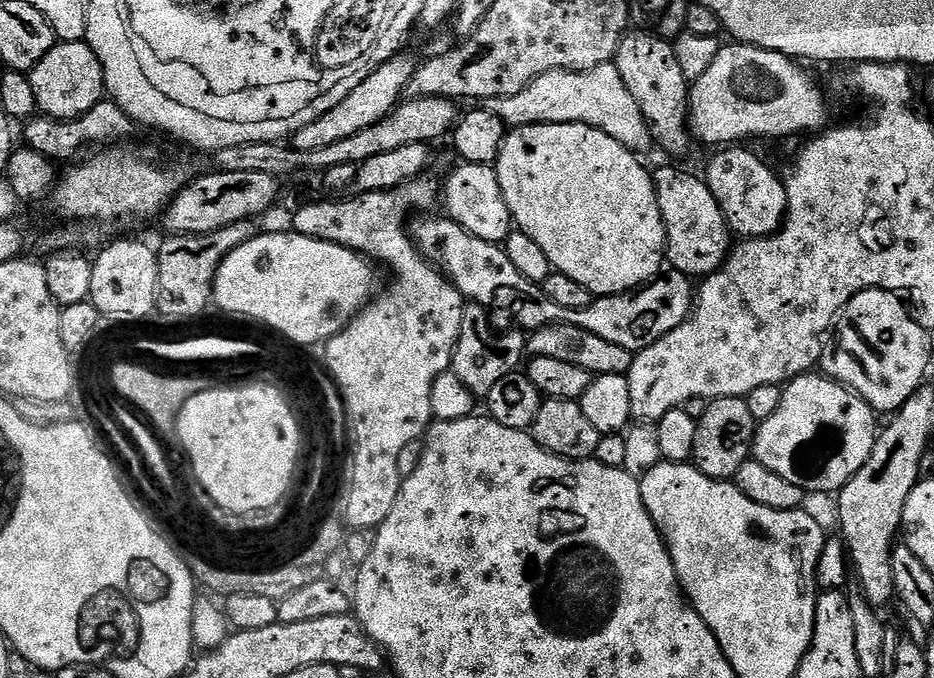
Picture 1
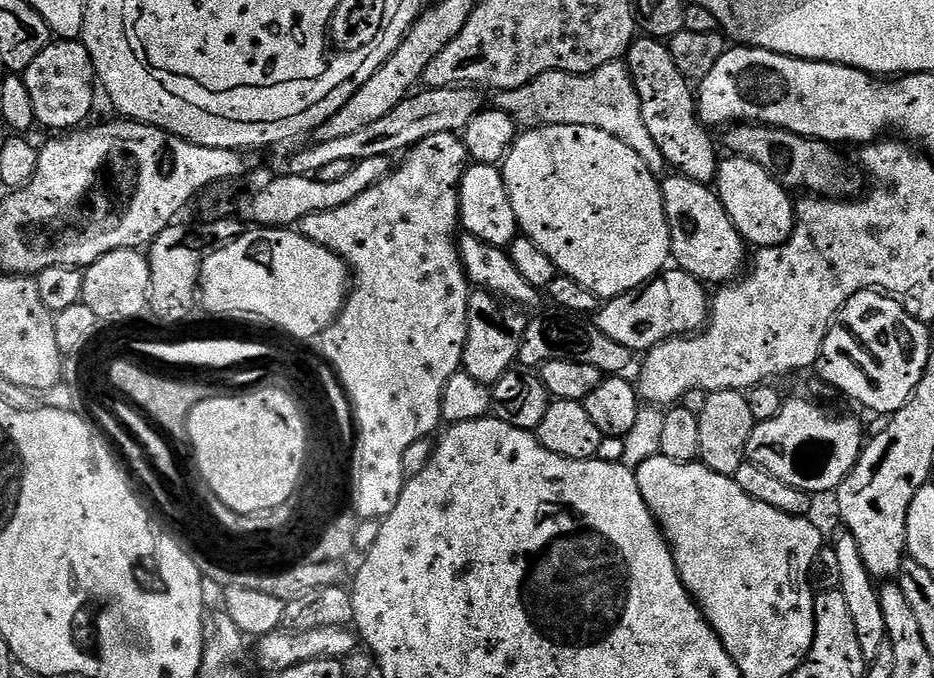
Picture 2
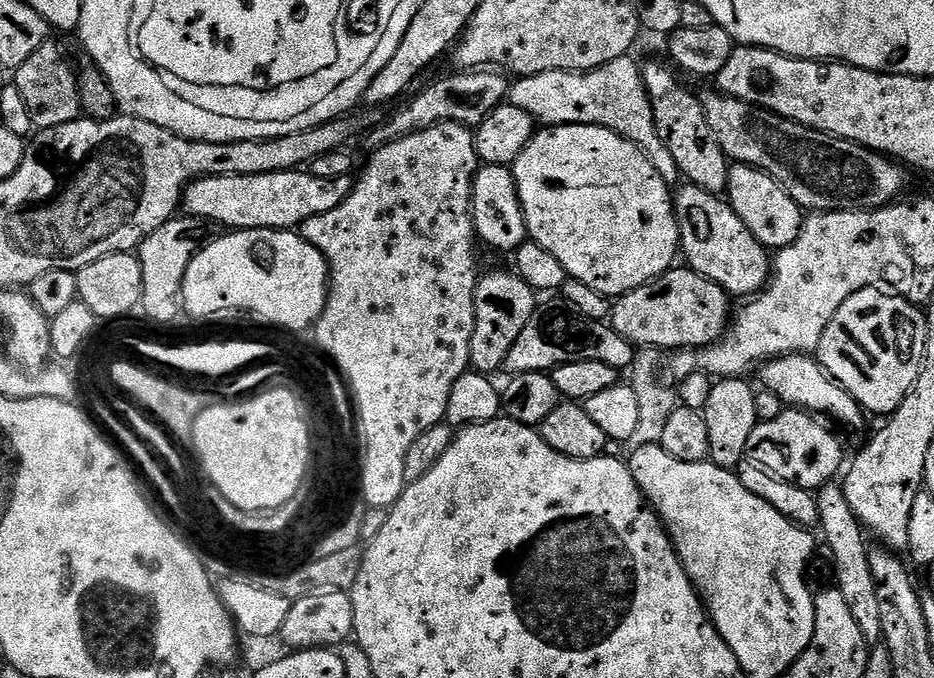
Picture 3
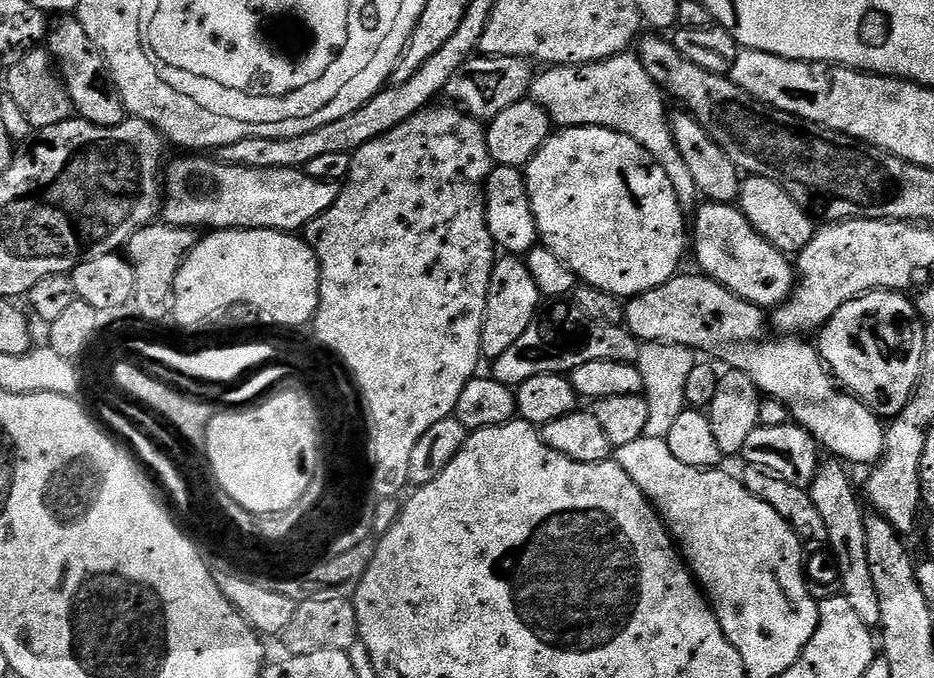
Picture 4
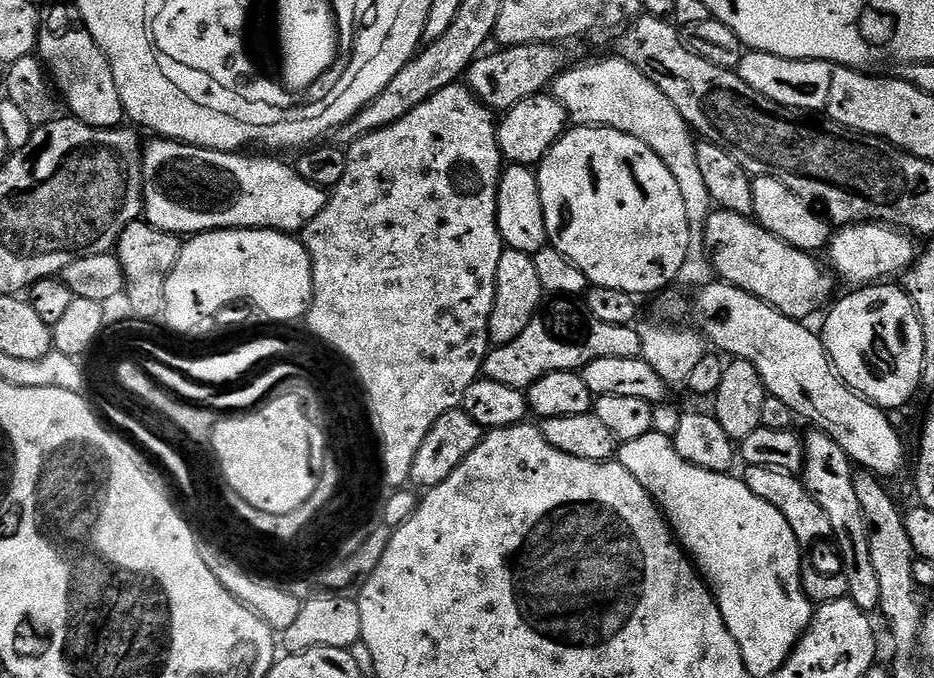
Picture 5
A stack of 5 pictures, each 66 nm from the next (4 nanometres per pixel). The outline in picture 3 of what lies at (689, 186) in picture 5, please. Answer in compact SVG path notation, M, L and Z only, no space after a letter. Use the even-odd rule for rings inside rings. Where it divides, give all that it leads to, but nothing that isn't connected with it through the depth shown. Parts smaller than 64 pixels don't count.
M631 55L614 58L614 62L606 62L606 66L589 72L543 72L537 76L521 76L511 81L507 103L518 106L518 110L526 110L526 114L544 126L589 124L610 130L639 146L668 185L679 185L682 177L678 162L674 162L670 150L666 150L666 142L658 136L652 103L640 73L641 65L632 59Z

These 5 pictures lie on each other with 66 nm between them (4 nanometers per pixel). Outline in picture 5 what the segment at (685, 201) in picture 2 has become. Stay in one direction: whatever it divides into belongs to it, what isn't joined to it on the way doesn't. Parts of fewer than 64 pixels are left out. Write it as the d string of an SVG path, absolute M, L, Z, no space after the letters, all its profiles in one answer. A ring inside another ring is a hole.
M723 210L713 211L707 222L704 223L704 250L707 252L709 260L712 261L713 273L723 283L732 284L736 288L754 294L754 298L778 309L791 320L807 321L809 319L807 316L814 315L820 307L823 309L833 299L833 273L823 263L820 265L816 261L815 255L790 247L785 240L778 239L774 234L770 234L770 230L766 230L761 224L756 223L752 216L743 216Z

